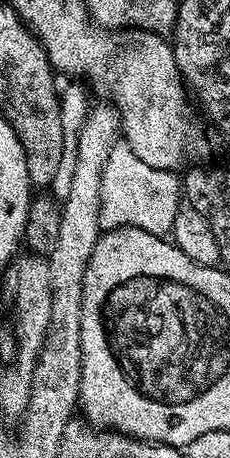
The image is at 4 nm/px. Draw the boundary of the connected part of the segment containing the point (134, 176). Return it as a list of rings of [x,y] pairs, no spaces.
[[[125,141],[115,143],[102,169],[101,217],[103,230],[118,227],[144,229],[153,235],[169,234],[182,205],[181,180],[175,172],[152,169],[133,153]]]

